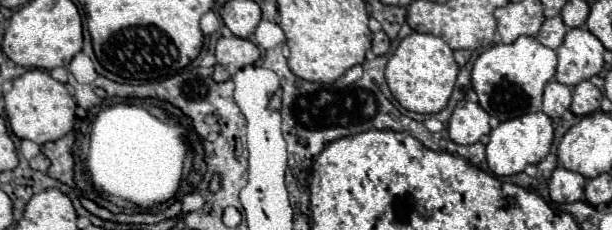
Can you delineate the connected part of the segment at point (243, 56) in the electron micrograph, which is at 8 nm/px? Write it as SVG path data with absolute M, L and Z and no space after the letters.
M229 36L229 38L219 38L217 42L217 62L225 66L231 74L247 64L257 62L259 56L261 52L251 40Z

